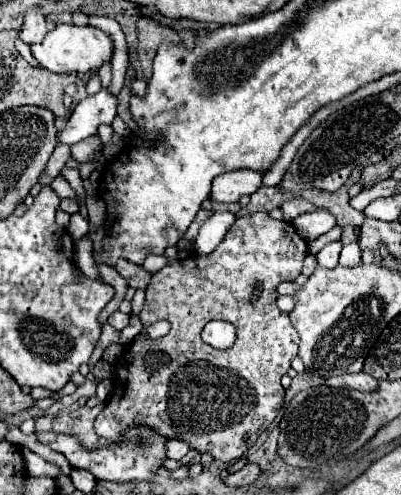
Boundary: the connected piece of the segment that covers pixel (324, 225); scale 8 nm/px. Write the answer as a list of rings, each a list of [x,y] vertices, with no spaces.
[[[319,209],[315,213],[305,213],[305,215],[297,217],[297,219],[293,219],[293,225],[295,225],[299,236],[307,239],[307,241],[313,241],[319,235],[323,235],[329,229],[335,227],[335,217],[329,211]]]

